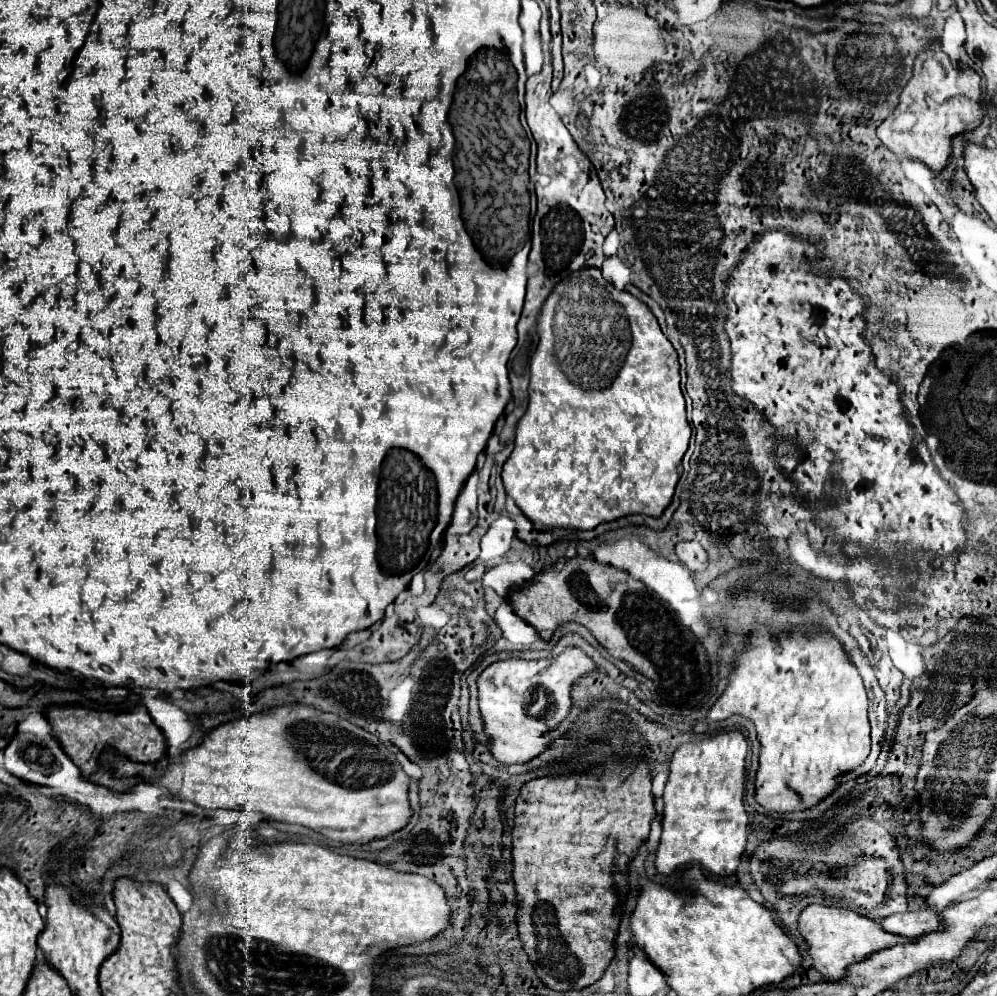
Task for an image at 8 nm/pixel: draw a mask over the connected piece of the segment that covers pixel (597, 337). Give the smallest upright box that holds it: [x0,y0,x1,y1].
[502,268,690,530]

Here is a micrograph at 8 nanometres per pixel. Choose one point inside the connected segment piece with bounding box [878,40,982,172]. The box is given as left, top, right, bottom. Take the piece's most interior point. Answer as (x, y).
(938, 102)

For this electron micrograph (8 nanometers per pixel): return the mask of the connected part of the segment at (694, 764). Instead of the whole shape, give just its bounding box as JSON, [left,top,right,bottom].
[656,730,748,879]

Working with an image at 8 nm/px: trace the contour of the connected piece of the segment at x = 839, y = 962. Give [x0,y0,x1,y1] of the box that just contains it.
[798,904,908,980]

